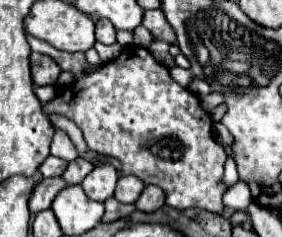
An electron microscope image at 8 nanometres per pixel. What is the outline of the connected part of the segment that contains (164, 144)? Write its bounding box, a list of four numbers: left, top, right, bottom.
[26,34,226,214]

